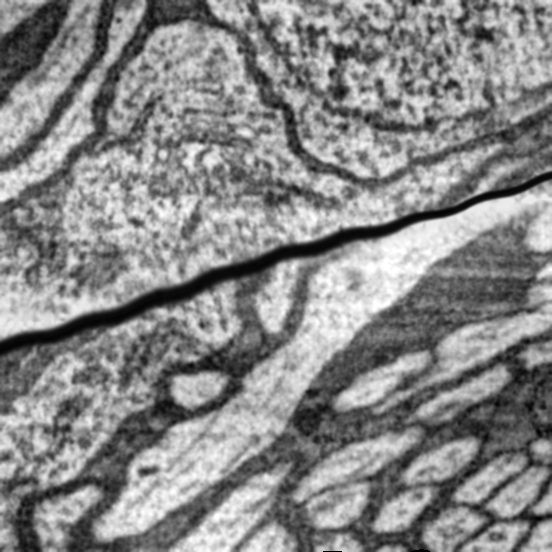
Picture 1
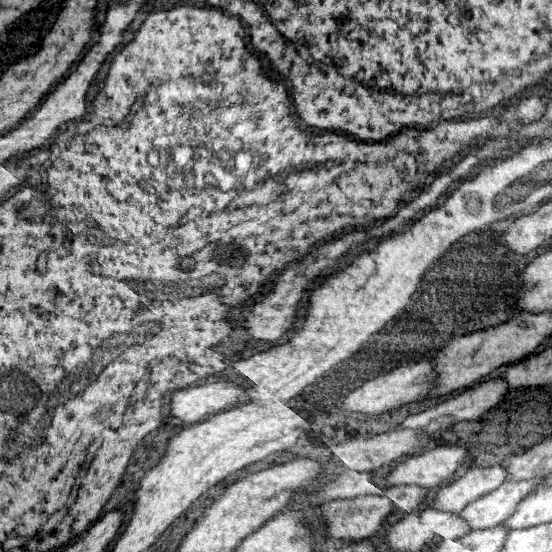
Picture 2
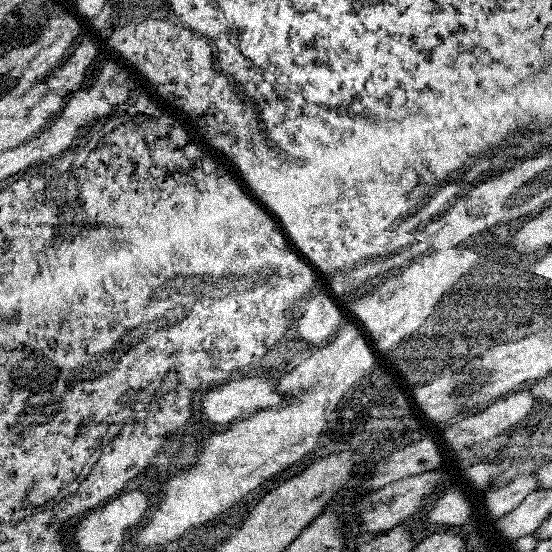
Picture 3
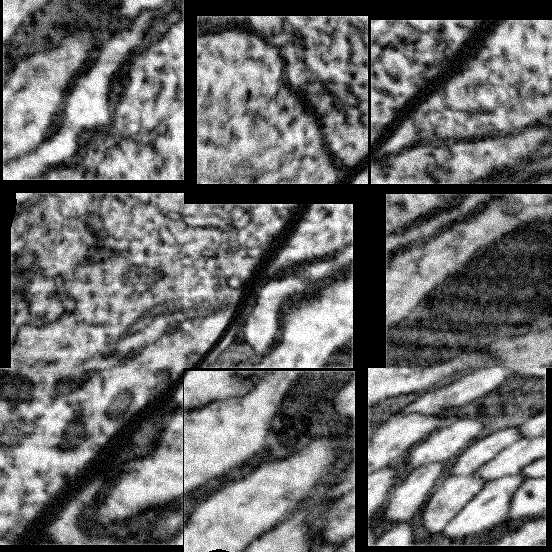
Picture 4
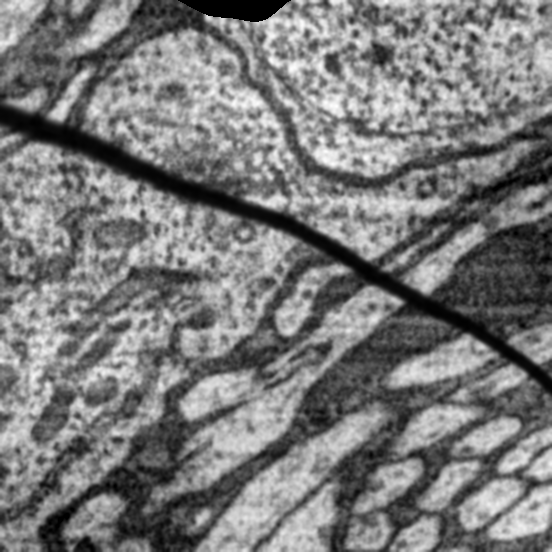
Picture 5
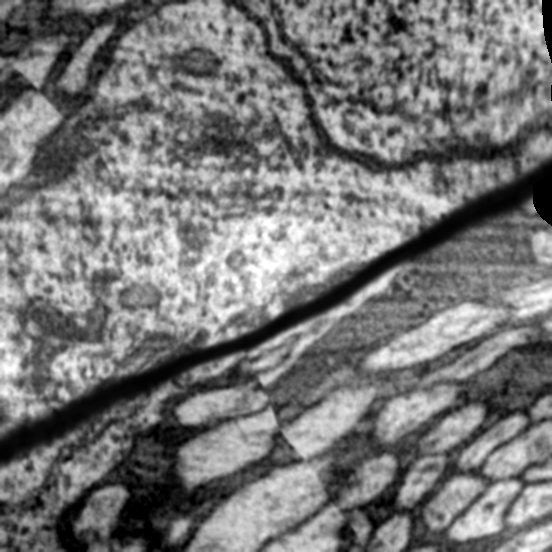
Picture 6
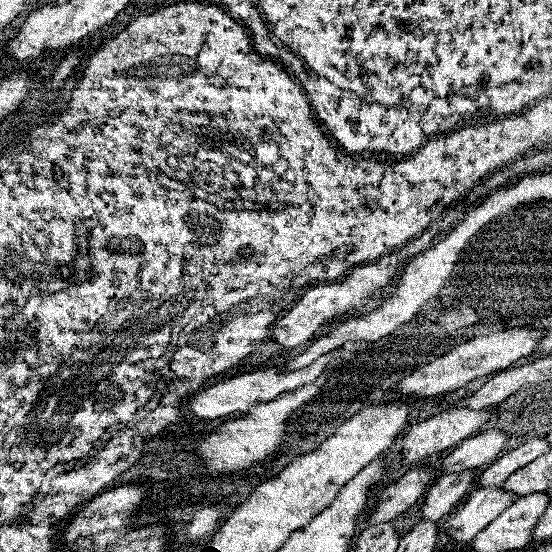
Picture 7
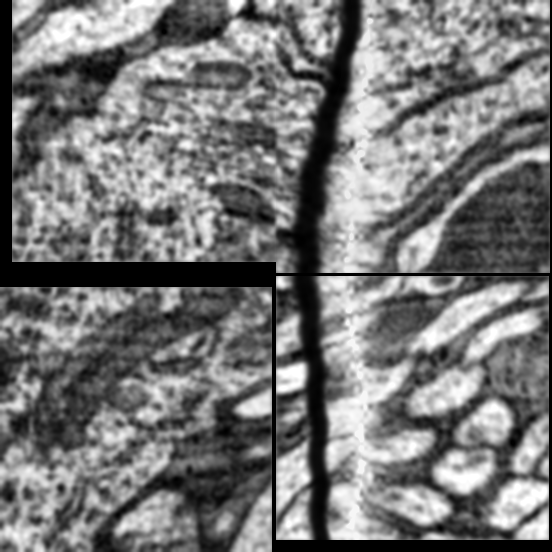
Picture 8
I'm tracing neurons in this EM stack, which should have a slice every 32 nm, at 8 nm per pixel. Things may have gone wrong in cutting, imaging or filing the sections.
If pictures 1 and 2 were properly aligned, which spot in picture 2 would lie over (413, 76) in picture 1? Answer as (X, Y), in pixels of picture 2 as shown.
(403, 46)

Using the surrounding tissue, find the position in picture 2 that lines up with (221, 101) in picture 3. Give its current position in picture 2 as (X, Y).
(253, 81)

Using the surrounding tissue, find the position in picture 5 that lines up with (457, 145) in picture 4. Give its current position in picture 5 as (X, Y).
(440, 164)

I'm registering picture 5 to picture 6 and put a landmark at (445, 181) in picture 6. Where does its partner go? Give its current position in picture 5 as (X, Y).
(435, 180)

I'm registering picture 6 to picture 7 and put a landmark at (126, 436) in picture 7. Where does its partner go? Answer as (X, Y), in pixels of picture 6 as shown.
(120, 429)

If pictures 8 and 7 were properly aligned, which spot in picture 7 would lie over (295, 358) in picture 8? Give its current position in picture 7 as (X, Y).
(239, 370)

